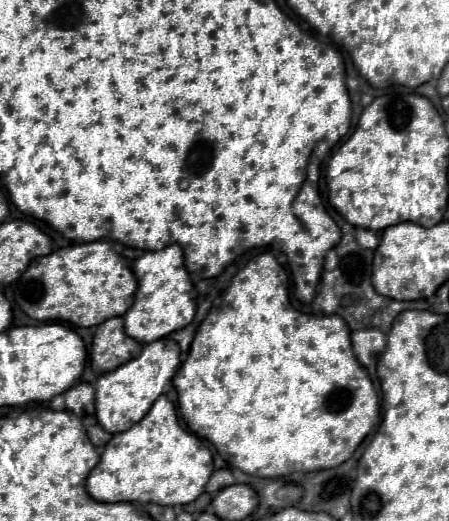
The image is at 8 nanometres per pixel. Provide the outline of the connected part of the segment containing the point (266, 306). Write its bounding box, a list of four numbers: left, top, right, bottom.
[173,253,379,479]

